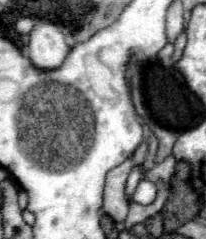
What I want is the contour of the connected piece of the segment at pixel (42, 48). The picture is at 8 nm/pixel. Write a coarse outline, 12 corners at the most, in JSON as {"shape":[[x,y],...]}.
{"shape":[[37,20],[27,58],[55,70],[71,50],[63,30]]}

